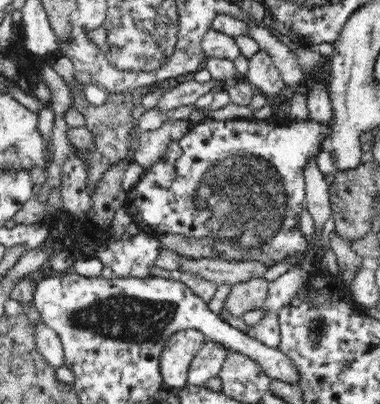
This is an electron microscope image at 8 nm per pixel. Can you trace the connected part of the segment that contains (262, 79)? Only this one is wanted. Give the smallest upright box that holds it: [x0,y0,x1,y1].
[243,50,286,99]

